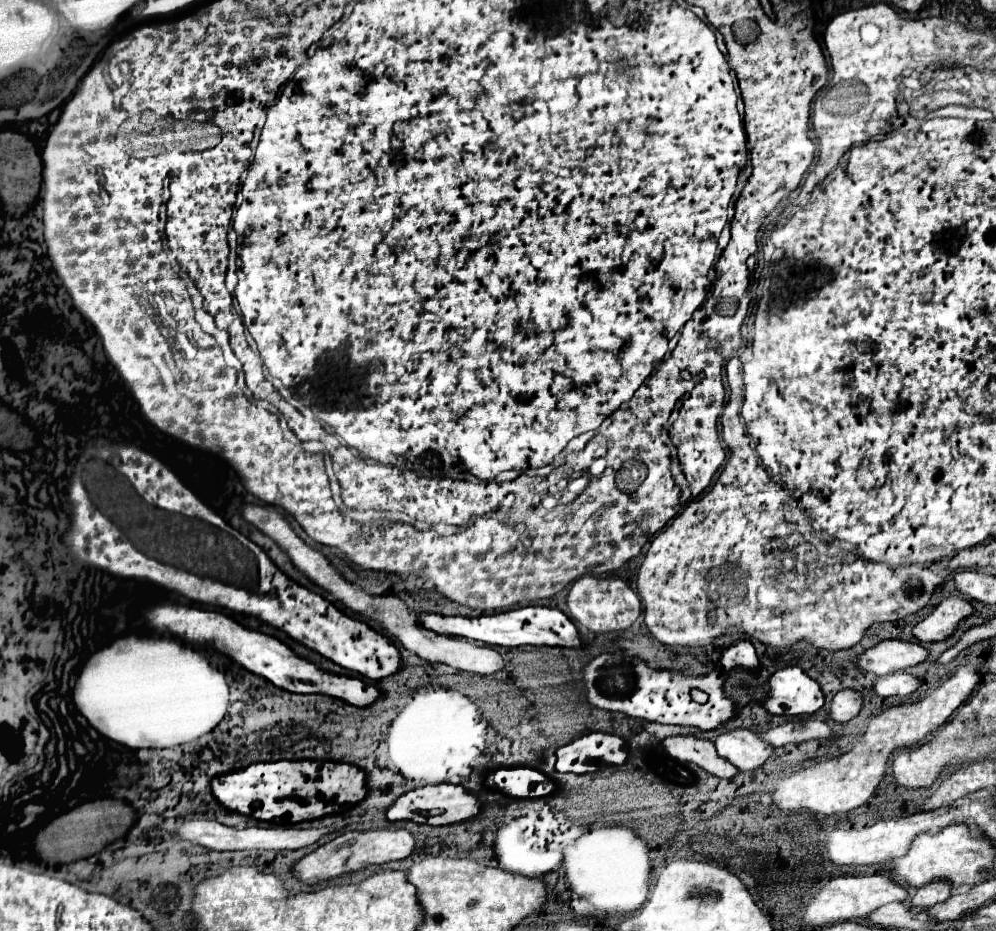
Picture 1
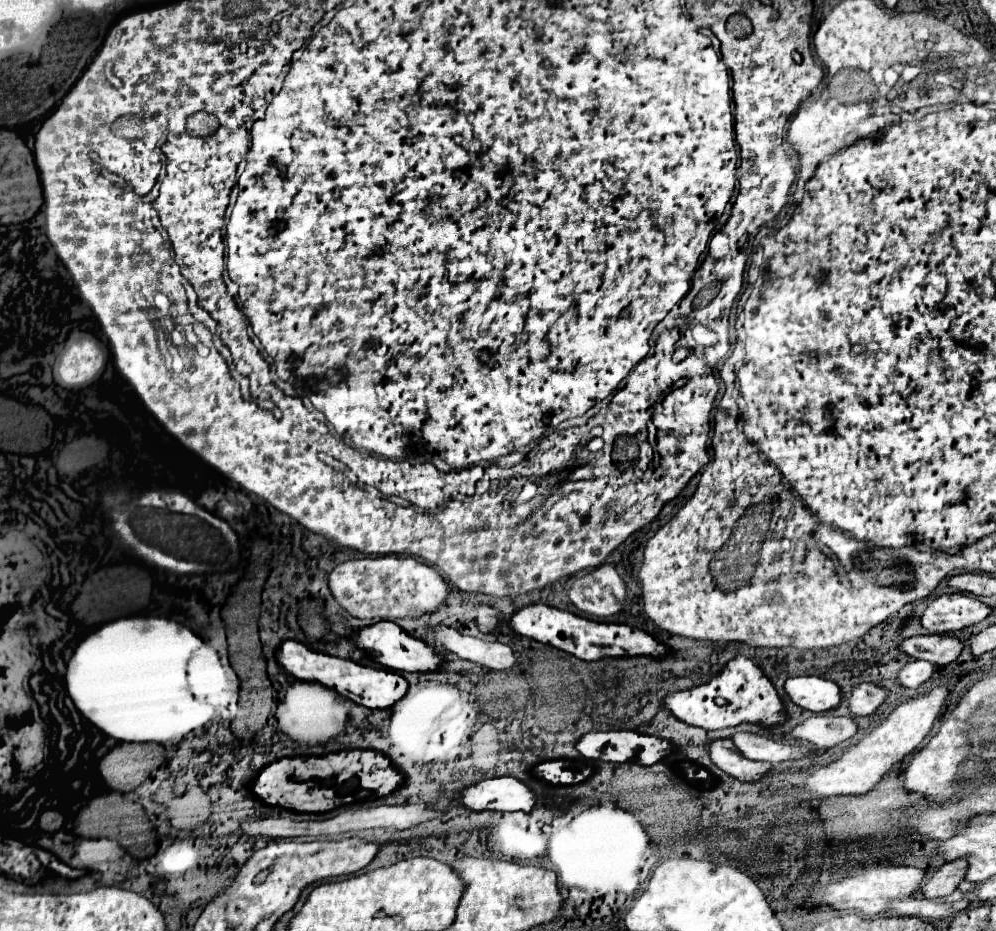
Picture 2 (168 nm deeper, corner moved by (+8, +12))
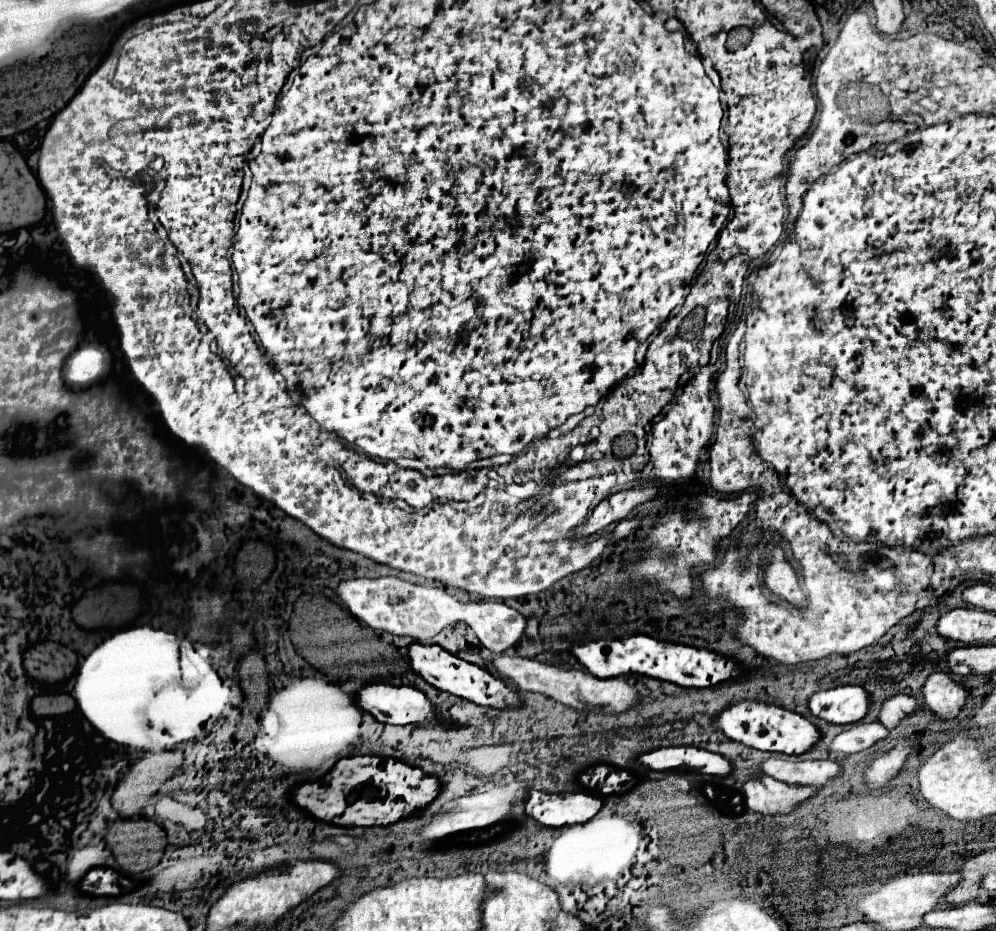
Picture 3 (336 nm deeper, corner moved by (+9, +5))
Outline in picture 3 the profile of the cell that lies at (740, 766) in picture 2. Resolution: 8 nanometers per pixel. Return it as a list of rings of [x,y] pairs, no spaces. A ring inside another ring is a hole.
[[[760,773],[758,777],[750,777],[748,781],[744,781],[742,791],[748,809],[762,815],[778,815],[792,811],[798,803],[812,797],[818,787],[790,787],[788,783]]]

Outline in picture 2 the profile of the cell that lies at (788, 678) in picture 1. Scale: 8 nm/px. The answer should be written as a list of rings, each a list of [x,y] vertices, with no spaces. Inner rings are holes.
[[[797,676],[785,682],[789,698],[811,712],[835,710],[841,704],[841,688],[833,680],[819,676]]]

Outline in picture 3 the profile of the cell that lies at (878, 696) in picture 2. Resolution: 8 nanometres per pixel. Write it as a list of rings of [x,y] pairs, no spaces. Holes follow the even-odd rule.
[[[892,695],[892,697],[886,697],[882,701],[878,721],[884,723],[886,729],[892,729],[900,723],[902,717],[906,717],[918,709],[922,709],[922,705],[918,705],[916,699],[912,699],[908,695]]]

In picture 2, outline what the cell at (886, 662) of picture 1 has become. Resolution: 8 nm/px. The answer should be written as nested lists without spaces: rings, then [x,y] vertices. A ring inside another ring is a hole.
[[[913,636],[903,640],[901,650],[915,660],[927,660],[939,666],[947,666],[955,662],[963,650],[963,642],[955,636]]]

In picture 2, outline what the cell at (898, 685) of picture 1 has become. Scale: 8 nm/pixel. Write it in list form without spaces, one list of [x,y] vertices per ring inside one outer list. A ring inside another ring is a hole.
[[[923,660],[907,662],[903,666],[903,670],[897,674],[897,680],[905,688],[917,688],[917,686],[921,686],[923,682],[927,682],[931,678],[933,670],[935,670],[935,666],[931,662],[923,662]]]

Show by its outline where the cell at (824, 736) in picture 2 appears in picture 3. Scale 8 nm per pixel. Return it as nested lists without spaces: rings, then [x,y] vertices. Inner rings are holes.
[[[874,721],[874,723],[856,723],[856,725],[848,725],[842,733],[838,733],[834,737],[834,741],[830,743],[828,751],[834,751],[834,753],[846,753],[846,755],[852,755],[852,753],[860,753],[860,751],[866,751],[870,749],[876,741],[884,739],[888,735],[888,729]]]

